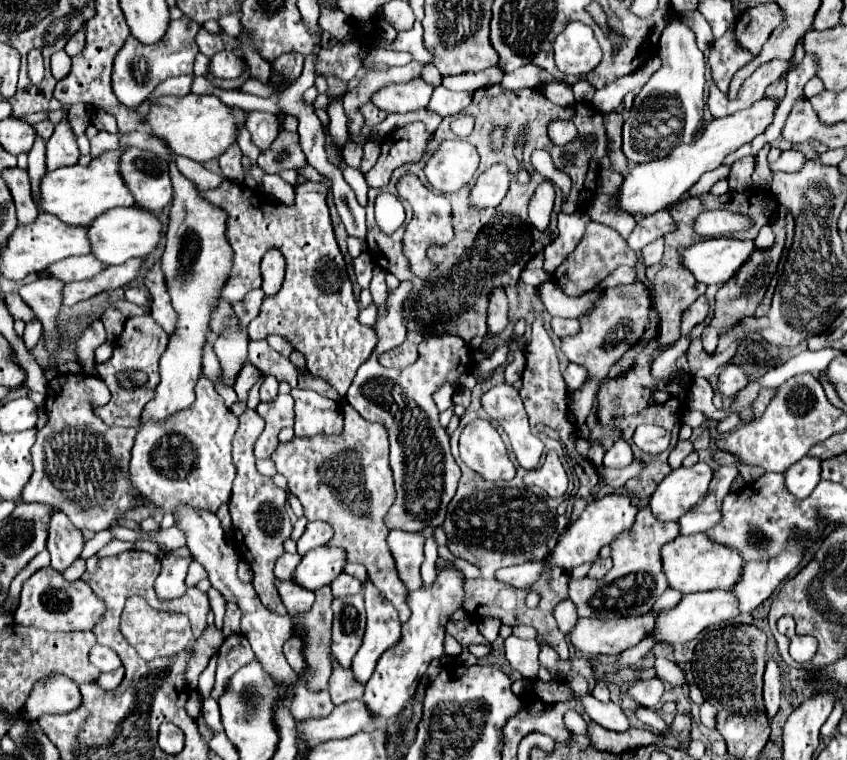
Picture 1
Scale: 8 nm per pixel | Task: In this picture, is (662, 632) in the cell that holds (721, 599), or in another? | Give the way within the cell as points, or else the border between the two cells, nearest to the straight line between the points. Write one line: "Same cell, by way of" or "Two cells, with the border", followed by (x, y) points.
Same cell, by way of (692, 614)

